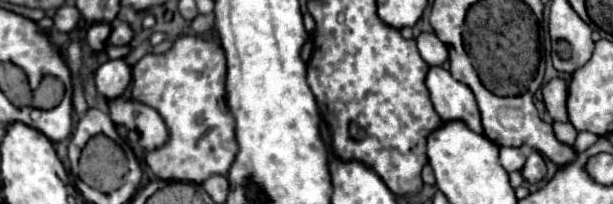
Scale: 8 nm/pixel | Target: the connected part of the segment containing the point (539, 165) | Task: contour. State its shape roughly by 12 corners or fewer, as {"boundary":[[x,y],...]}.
{"boundary":[[530,152],[520,170],[526,184],[546,178],[546,162],[538,152]]}

